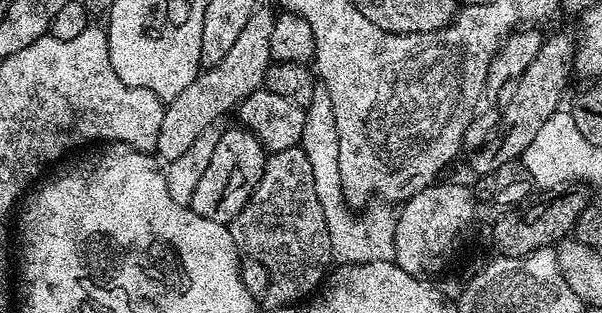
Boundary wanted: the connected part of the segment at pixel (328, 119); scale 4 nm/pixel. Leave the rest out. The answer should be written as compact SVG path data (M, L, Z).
M321 83L315 84L312 103L306 106L305 111L306 126L304 127L304 135L300 146L307 153L308 161L312 165L316 195L319 196L320 206L323 207L324 211L324 219L327 220L328 235L331 236L333 260L338 265L394 261L396 255L396 223L398 222L398 213L395 206L390 203L370 203L361 211L355 211L347 204L346 197L342 194L342 184L340 183L340 135L336 135L336 115L332 115L332 99L328 96L328 87L324 87Z

